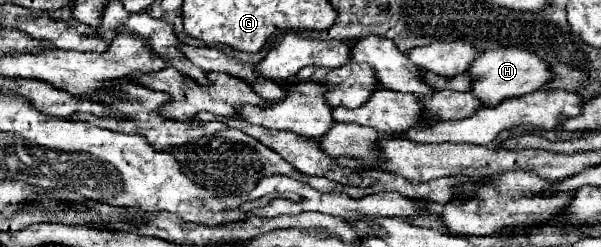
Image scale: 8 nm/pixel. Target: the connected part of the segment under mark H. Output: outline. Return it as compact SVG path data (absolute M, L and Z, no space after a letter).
M498 48L482 52L474 60L470 74L472 74L472 94L480 98L484 106L498 106L506 98L536 92L552 78L552 70L548 70L548 64L544 64L544 60L540 60L540 56L536 56L534 52L522 48Z

